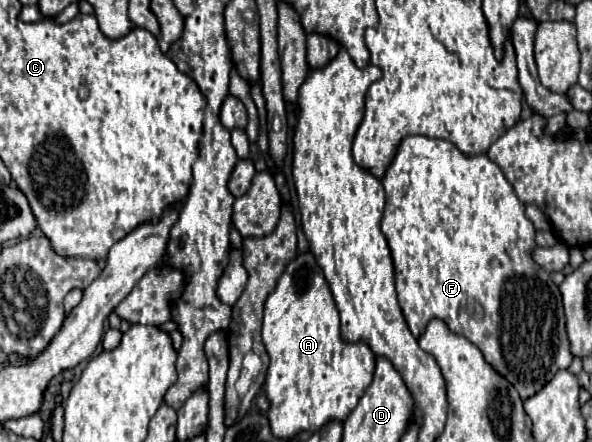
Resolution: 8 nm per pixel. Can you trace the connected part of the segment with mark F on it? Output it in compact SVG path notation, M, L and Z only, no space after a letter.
M410 135L410 137L404 137L400 141L396 155L394 155L392 163L388 165L384 177L382 177L382 183L384 183L384 191L386 191L386 209L384 209L384 217L382 217L382 233L388 239L388 247L390 247L392 261L394 261L398 301L400 301L402 313L404 313L406 323L408 323L410 331L414 333L414 337L418 337L424 331L424 327L428 325L428 321L432 317L446 321L448 327L454 333L464 335L468 341L472 341L476 347L480 347L480 351L484 353L488 363L492 363L492 367L496 367L496 371L500 371L518 389L522 399L532 397L536 391L540 391L544 387L544 383L548 383L554 377L554 373L558 369L566 369L572 363L574 355L570 353L562 295L560 295L558 287L554 285L554 281L548 277L548 273L544 273L542 267L532 261L530 253L536 247L536 241L534 241L536 229L534 229L532 221L526 217L524 205L516 197L512 185L508 183L502 169L494 161L490 161L486 155L468 157L462 151L458 151L458 147L452 145L446 139L430 139L430 137L424 137L424 135Z

